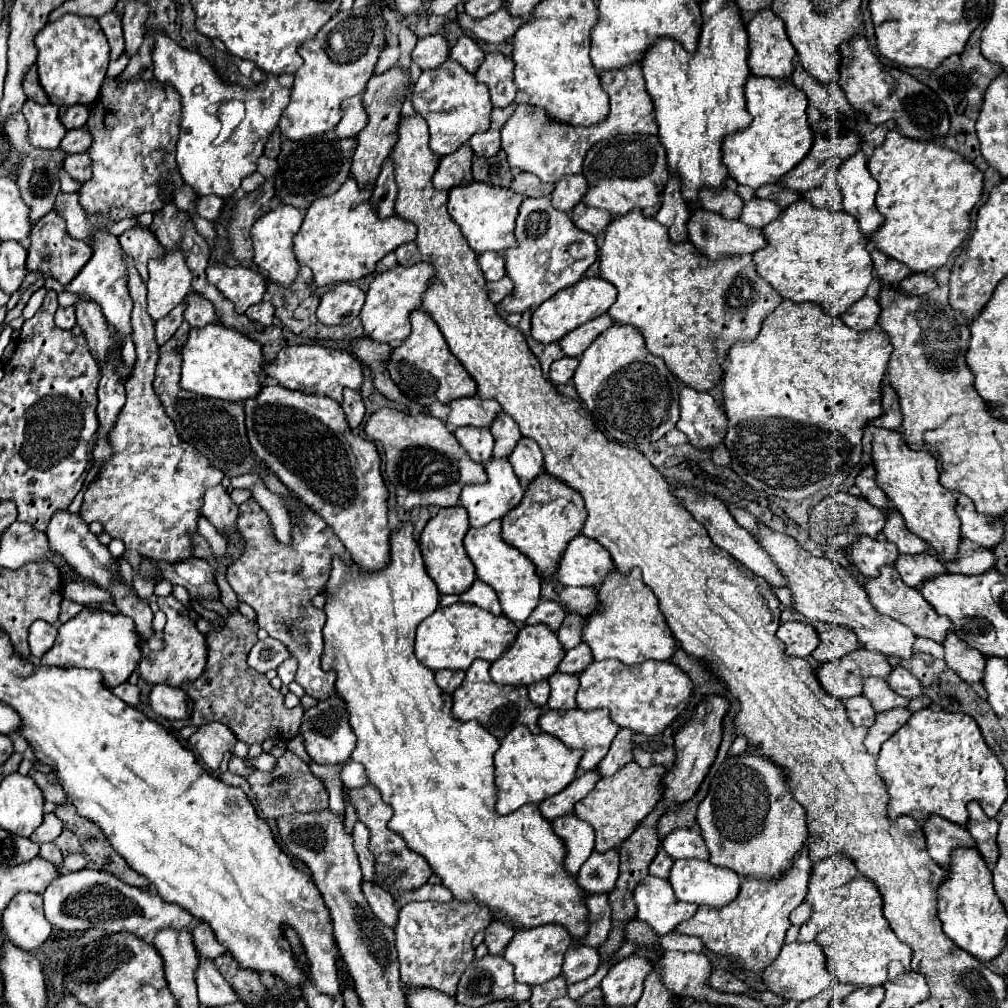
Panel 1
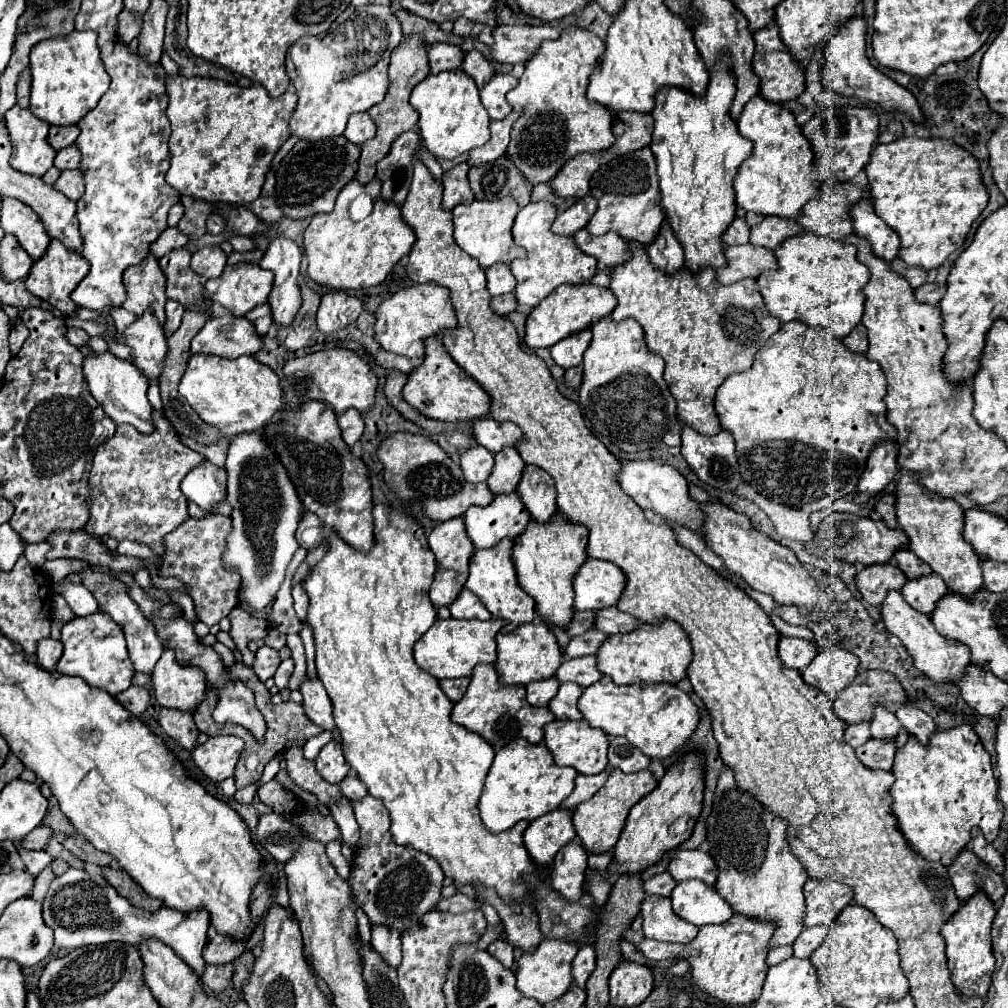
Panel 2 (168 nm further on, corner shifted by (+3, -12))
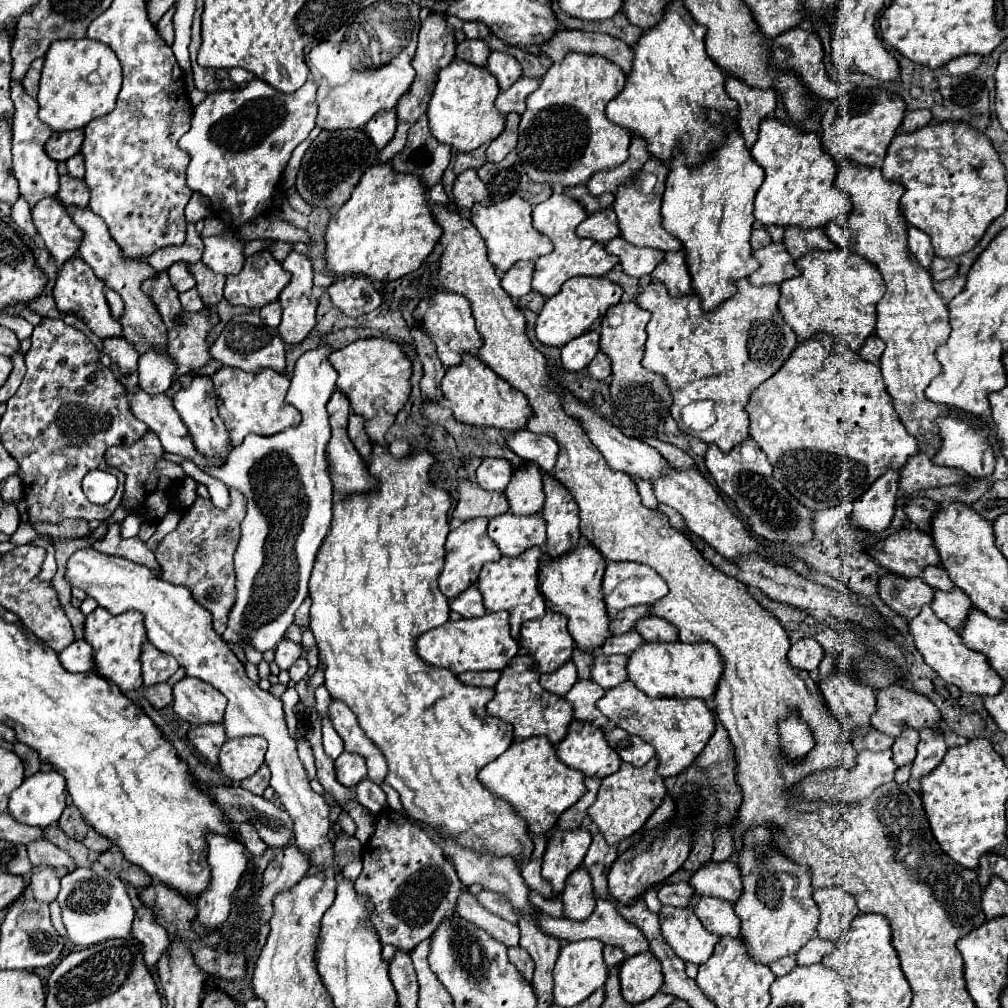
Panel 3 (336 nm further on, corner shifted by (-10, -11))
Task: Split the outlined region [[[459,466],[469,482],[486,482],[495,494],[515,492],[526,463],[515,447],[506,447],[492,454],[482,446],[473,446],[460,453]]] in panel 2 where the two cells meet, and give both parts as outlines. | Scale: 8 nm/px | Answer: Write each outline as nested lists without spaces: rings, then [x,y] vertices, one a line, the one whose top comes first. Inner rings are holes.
[[[473,446],[460,453],[459,466],[469,482],[486,482],[494,467],[494,454],[482,446]]]
[[[506,447],[494,454],[494,467],[486,479],[490,491],[495,494],[515,492],[526,463],[515,447]]]

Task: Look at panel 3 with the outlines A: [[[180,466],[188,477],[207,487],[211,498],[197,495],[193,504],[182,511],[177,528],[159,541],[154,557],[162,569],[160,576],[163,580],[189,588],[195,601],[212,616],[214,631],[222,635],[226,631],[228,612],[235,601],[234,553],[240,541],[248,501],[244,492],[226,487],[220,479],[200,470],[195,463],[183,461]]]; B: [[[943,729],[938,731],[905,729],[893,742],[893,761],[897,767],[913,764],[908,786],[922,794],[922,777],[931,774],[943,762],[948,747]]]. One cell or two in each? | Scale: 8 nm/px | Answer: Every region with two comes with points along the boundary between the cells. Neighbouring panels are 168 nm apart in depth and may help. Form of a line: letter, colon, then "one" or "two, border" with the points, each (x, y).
A: two, border (229, 488), (229, 502), (224, 507), (218, 507), (210, 498)
B: two, border (920, 732), (916, 748), (913, 763)

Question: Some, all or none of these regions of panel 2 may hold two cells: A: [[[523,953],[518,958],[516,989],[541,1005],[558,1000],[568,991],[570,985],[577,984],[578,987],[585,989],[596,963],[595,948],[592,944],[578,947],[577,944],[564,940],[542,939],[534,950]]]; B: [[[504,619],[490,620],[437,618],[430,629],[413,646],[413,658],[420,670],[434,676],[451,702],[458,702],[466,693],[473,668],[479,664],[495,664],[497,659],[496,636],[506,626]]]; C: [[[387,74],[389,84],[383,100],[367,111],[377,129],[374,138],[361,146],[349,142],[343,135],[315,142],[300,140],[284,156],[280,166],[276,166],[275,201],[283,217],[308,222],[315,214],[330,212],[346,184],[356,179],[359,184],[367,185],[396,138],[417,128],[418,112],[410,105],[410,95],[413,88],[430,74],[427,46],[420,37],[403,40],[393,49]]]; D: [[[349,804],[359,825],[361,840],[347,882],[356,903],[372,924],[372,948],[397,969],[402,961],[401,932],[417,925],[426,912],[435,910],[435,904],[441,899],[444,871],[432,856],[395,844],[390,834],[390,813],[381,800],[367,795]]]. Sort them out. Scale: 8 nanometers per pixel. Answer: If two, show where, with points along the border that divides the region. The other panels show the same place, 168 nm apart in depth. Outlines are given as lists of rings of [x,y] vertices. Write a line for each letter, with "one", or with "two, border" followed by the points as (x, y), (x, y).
A: two, border (579, 947), (570, 963), (573, 983)
B: two, border (468, 677), (462, 676), (439, 680)
C: two, border (361, 146), (357, 162), (355, 178)
D: two, border (372, 924), (385, 923), (388, 926), (394, 927), (400, 933)

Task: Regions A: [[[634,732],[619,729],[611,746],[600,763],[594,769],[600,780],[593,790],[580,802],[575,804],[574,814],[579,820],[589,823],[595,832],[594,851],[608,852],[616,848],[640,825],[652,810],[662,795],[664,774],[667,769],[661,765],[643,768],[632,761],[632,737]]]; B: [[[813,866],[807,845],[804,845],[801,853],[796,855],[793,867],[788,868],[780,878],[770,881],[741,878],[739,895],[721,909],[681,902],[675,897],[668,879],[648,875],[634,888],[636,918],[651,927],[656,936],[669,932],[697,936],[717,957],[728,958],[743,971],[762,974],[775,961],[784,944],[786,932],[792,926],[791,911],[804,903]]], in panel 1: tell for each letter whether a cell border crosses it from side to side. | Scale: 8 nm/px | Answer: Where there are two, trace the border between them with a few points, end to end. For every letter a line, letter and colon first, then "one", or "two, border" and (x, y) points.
A: two, border (632, 761), (628, 761), (611, 775), (600, 777)
B: two, border (698, 907), (689, 919), (681, 921), (672, 931)

